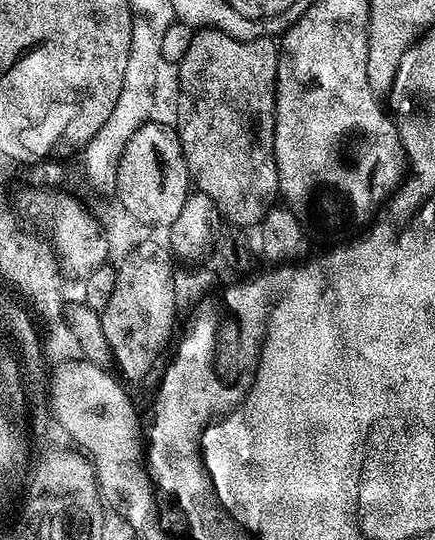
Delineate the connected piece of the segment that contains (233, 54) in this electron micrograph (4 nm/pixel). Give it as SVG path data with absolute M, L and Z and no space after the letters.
M197 29L191 39L191 47L187 50L187 55L183 55L183 59L176 66L177 85L181 88L181 94L177 97L175 128L183 147L183 159L187 163L190 182L195 186L196 192L207 195L207 199L211 199L214 210L220 216L222 213L229 220L226 222L233 227L260 226L263 215L267 215L267 211L274 208L279 197L277 164L275 163L275 119L277 118L277 69L280 65L282 64L279 56L279 45L274 38L260 37L250 41L240 41L218 29Z

